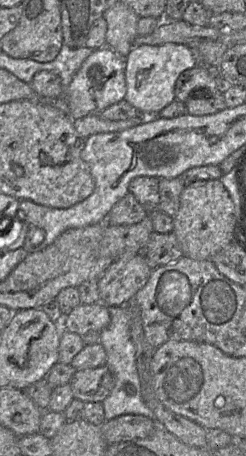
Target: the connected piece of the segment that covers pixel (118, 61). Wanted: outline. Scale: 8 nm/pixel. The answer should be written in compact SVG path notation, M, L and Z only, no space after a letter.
M108 46L93 50L74 75L65 89L64 99L68 114L72 119L80 119L91 114L99 114L107 107L125 98L126 83L124 75L124 59Z

